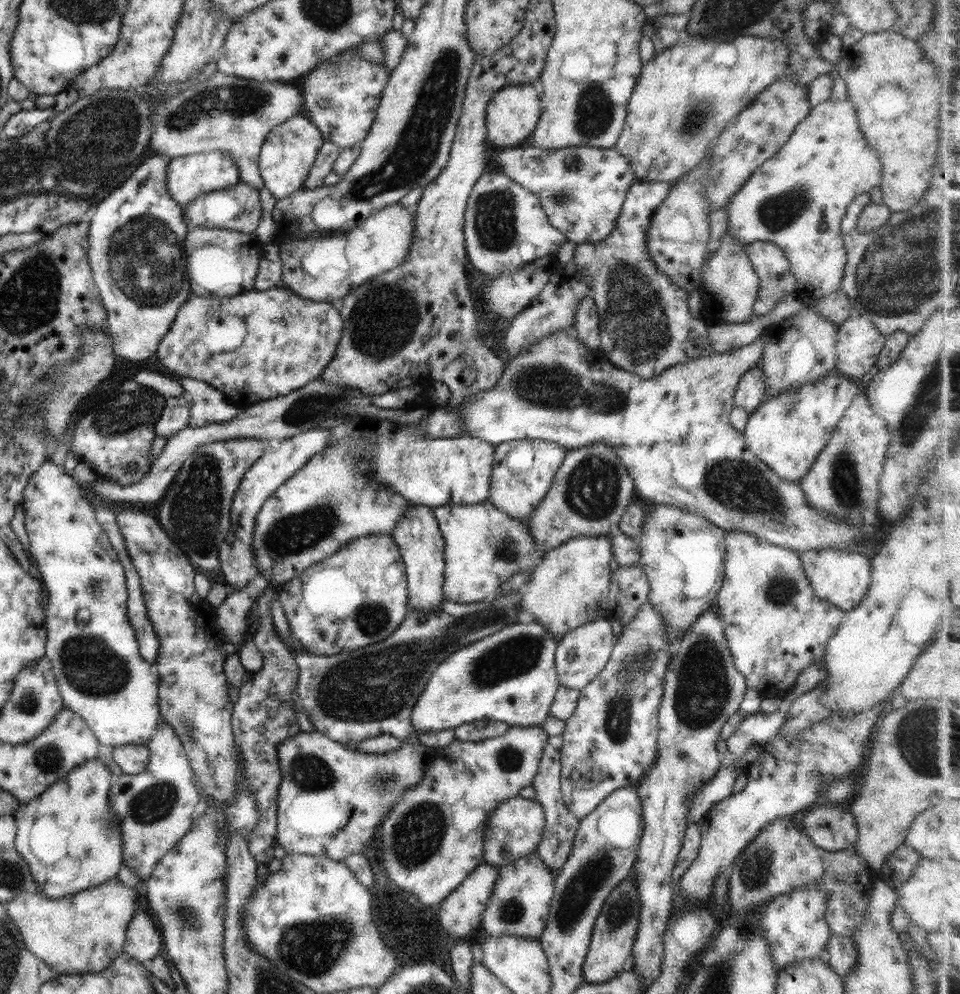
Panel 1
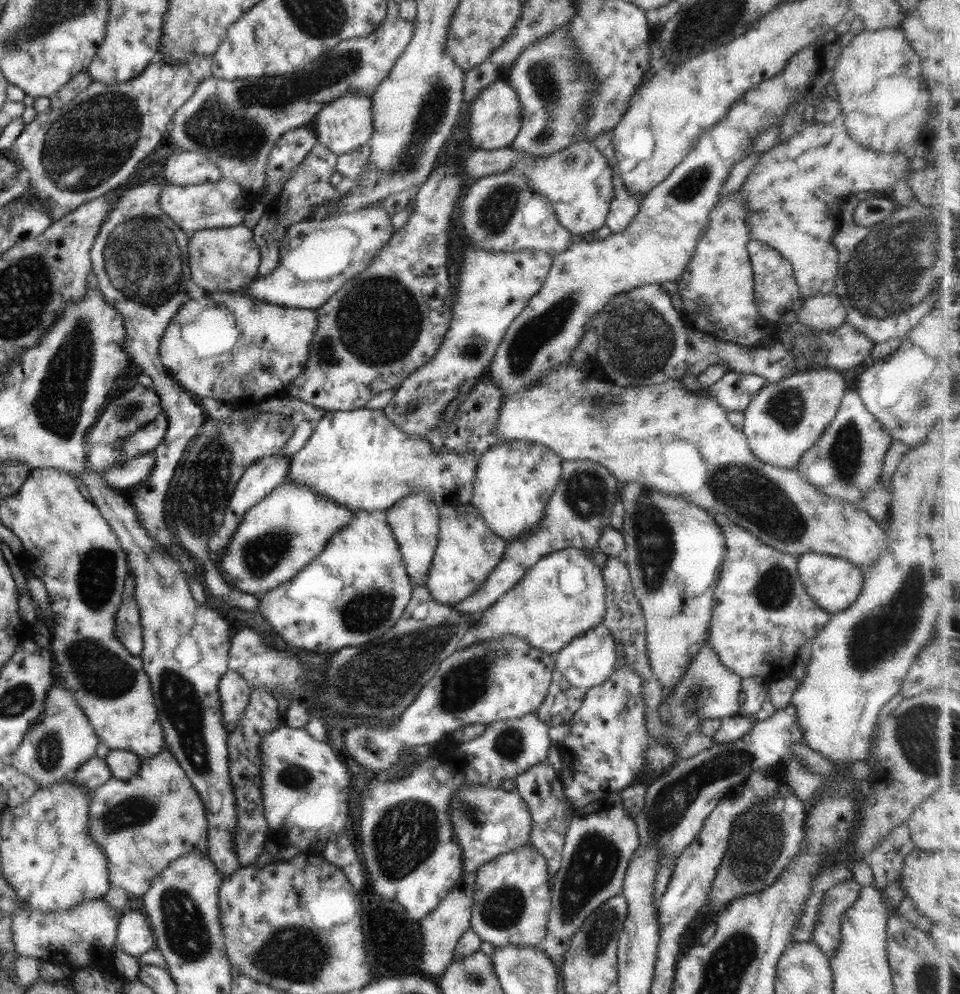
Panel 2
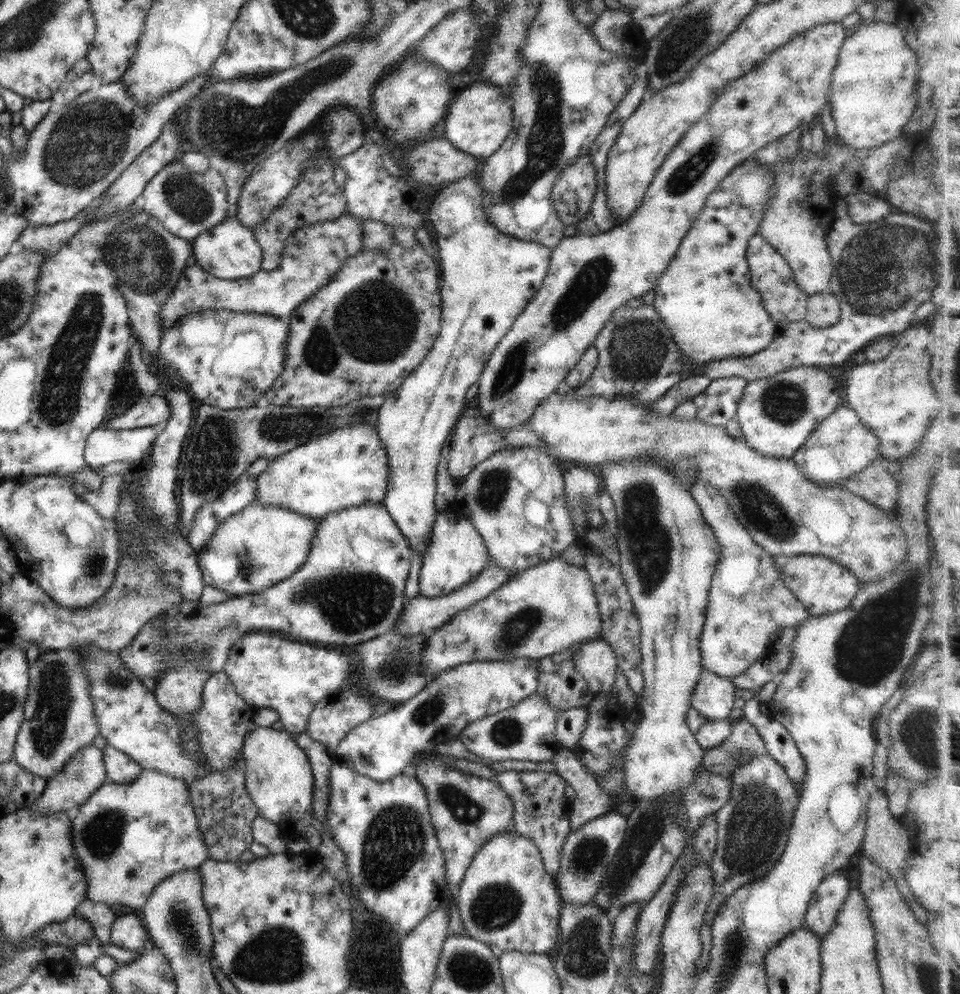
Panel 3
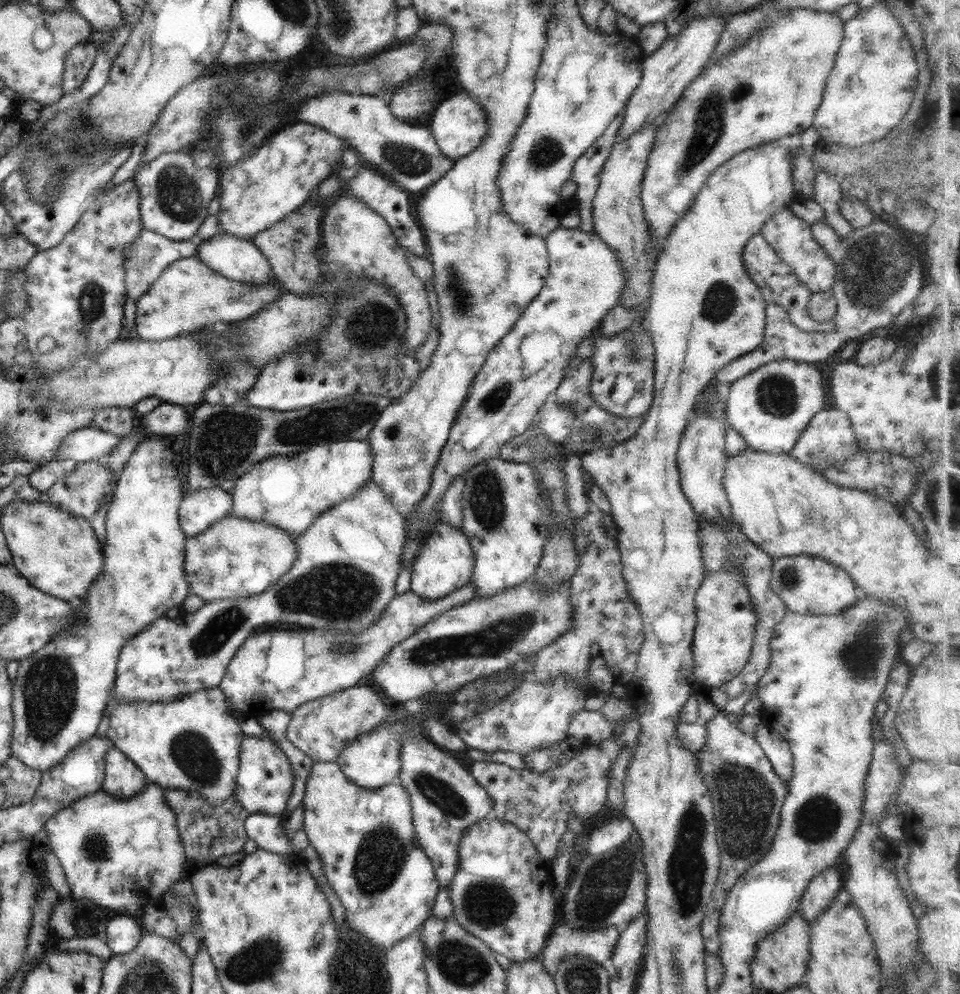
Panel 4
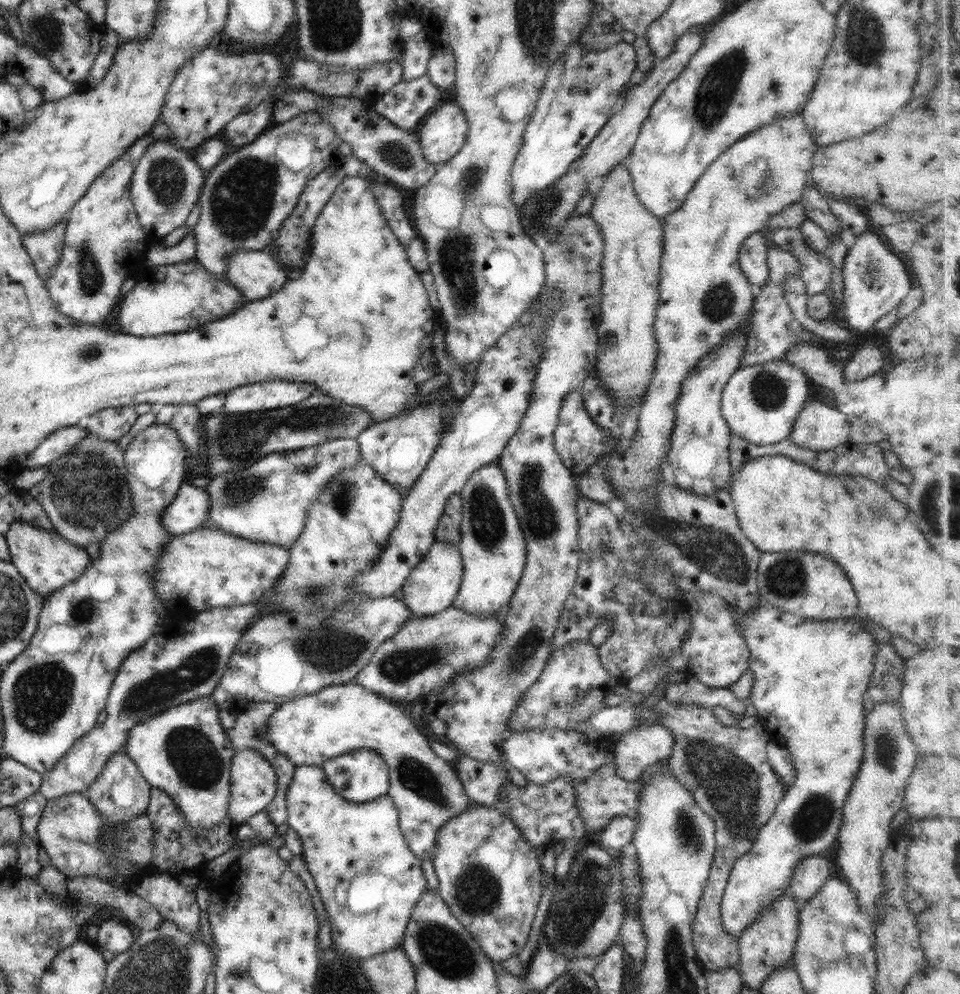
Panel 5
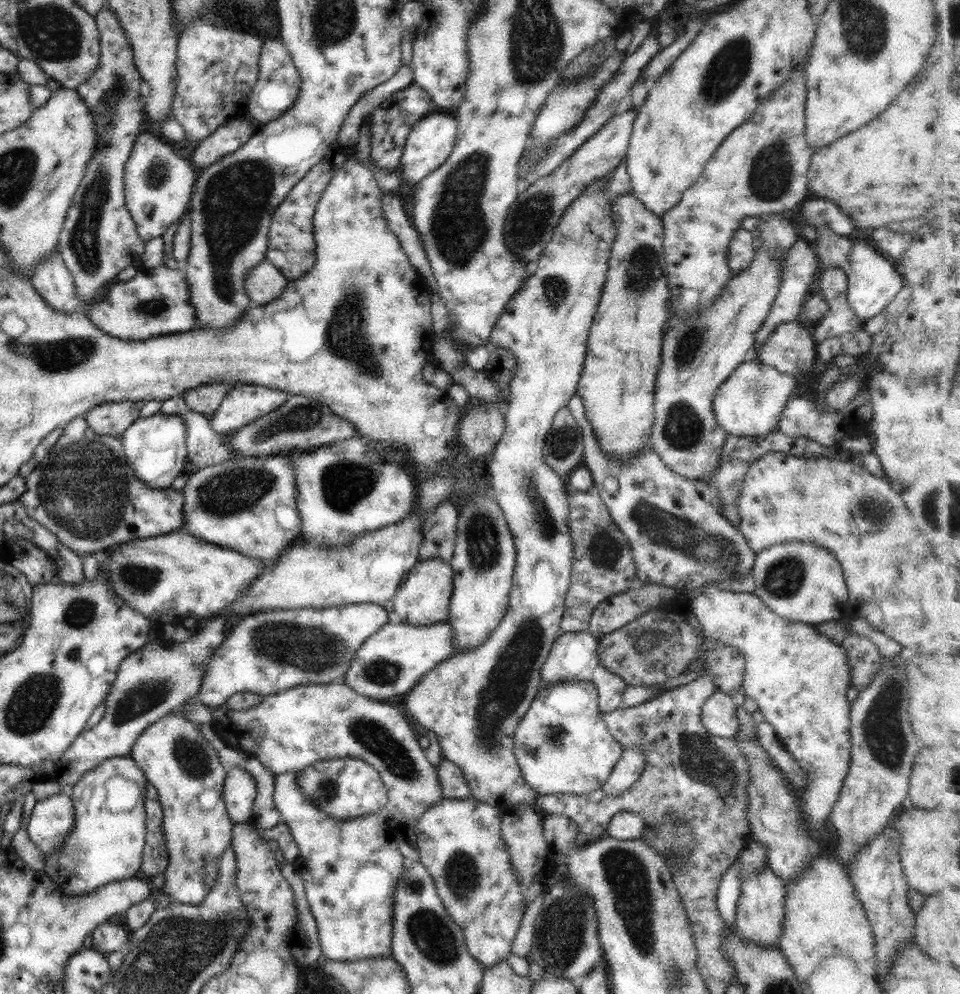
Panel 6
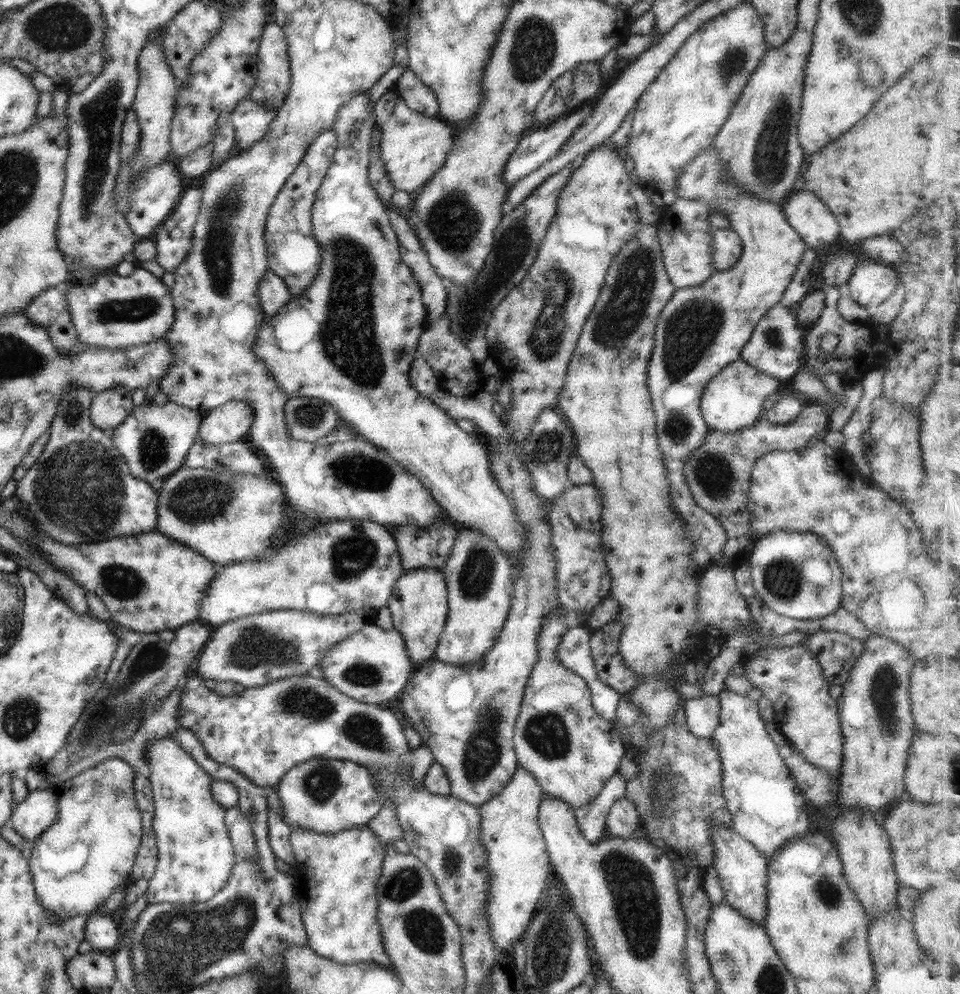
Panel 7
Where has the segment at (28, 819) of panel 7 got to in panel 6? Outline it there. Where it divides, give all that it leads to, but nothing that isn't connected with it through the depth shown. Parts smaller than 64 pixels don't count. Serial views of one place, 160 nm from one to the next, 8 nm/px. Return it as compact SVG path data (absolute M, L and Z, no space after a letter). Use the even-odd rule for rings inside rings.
M57 793L36 801L25 826L30 840L45 855L64 848L63 840L74 826L74 805L70 794Z

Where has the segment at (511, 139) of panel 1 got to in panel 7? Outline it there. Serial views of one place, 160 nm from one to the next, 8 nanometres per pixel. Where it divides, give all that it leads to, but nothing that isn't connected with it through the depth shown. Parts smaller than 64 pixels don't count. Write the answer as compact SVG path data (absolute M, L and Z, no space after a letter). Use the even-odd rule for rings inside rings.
M393 88L376 102L374 113L374 124L382 129L380 159L386 166L392 186L409 193L421 189L444 165L453 147L457 129L440 118L434 119L414 112Z

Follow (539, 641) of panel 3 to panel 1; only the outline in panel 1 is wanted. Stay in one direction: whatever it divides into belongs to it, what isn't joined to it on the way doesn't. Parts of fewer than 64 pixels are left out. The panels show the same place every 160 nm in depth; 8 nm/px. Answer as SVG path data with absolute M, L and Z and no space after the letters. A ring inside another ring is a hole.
M609 534L572 538L546 551L541 563L535 566L520 593L524 620L541 624L554 641L566 633L602 617L610 617L607 598L610 586L610 560L614 558Z

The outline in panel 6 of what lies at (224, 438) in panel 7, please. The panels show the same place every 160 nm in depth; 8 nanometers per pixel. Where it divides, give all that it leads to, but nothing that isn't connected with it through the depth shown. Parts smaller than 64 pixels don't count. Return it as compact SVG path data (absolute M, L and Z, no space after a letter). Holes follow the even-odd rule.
M260 385L232 386L214 414L209 416L210 425L219 435L232 434L249 422L254 422L282 406L289 396L289 393Z

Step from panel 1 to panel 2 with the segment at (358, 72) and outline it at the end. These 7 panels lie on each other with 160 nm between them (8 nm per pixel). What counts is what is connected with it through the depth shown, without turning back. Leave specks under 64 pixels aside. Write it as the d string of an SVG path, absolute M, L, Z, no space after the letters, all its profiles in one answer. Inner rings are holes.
M346 93L336 100L322 105L322 109L316 114L311 125L316 135L318 143L322 144L334 152L334 154L344 155L370 141L373 130L372 95L358 95L356 93Z

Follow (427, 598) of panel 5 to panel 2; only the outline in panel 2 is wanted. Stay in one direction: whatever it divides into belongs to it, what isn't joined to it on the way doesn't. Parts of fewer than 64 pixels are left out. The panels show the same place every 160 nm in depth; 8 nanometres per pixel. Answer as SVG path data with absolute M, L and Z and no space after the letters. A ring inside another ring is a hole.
M456 503L444 505L439 508L439 541L436 545L434 556L428 574L428 593L434 601L450 606L470 598L482 584L486 584L486 578L496 566L508 542L498 538L488 528L482 515L471 503ZM484 538L488 538L494 544L493 551L484 549Z

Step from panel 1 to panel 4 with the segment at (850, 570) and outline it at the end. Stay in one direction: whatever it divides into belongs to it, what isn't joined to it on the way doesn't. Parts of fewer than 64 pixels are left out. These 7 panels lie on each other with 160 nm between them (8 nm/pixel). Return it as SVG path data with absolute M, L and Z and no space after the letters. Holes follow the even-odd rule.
M792 555L775 557L771 564L770 589L786 605L787 611L808 615L838 615L860 598L852 578L835 563L820 557Z

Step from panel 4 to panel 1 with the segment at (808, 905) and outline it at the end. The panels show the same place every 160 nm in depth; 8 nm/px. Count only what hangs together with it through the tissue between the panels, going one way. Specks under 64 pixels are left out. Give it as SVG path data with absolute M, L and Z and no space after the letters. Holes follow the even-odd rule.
M830 935L826 945L827 963L842 978L850 976L857 965L858 951L851 937Z

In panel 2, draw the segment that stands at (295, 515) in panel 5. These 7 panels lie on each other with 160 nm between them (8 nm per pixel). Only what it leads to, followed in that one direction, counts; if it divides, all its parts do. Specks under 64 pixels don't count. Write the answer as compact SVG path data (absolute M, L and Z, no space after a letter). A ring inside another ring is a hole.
M352 409L349 411L326 411L318 420L306 444L291 456L287 480L307 484L311 490L322 498L333 500L336 504L347 506L352 510L369 511L381 514L403 496L410 493L425 492L437 504L438 508L456 503L468 503L471 499L475 466L479 455L456 454L442 448L438 453L432 451L426 436L410 436L399 430L384 414L383 409Z

